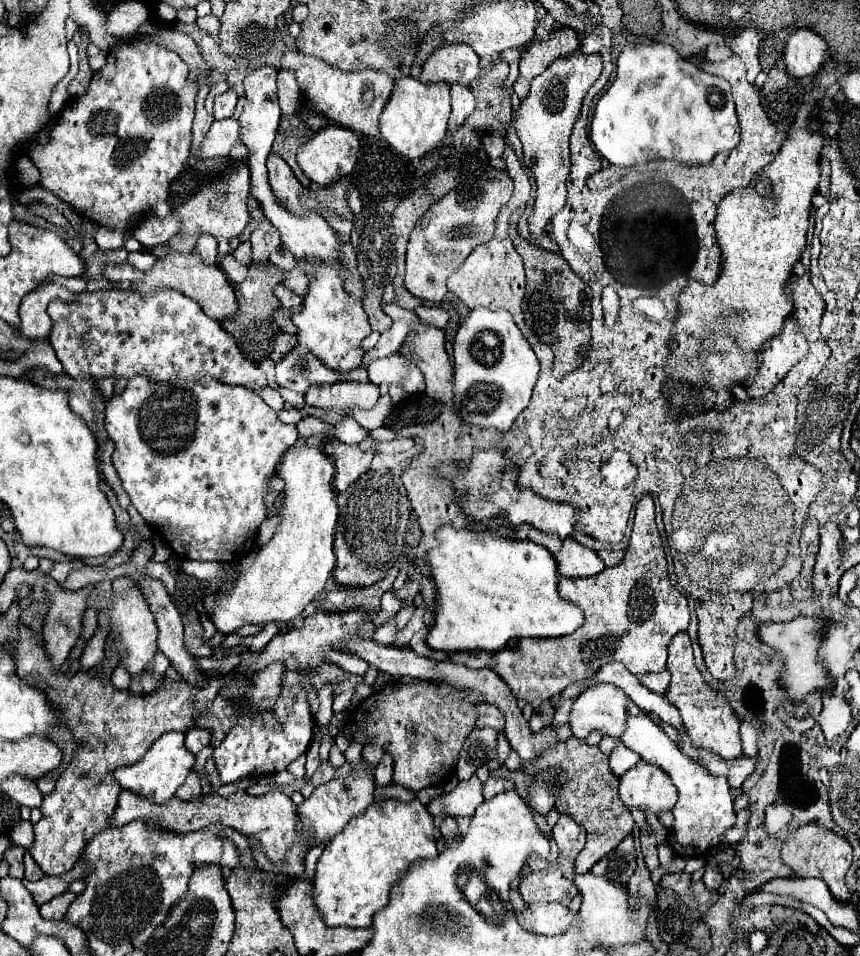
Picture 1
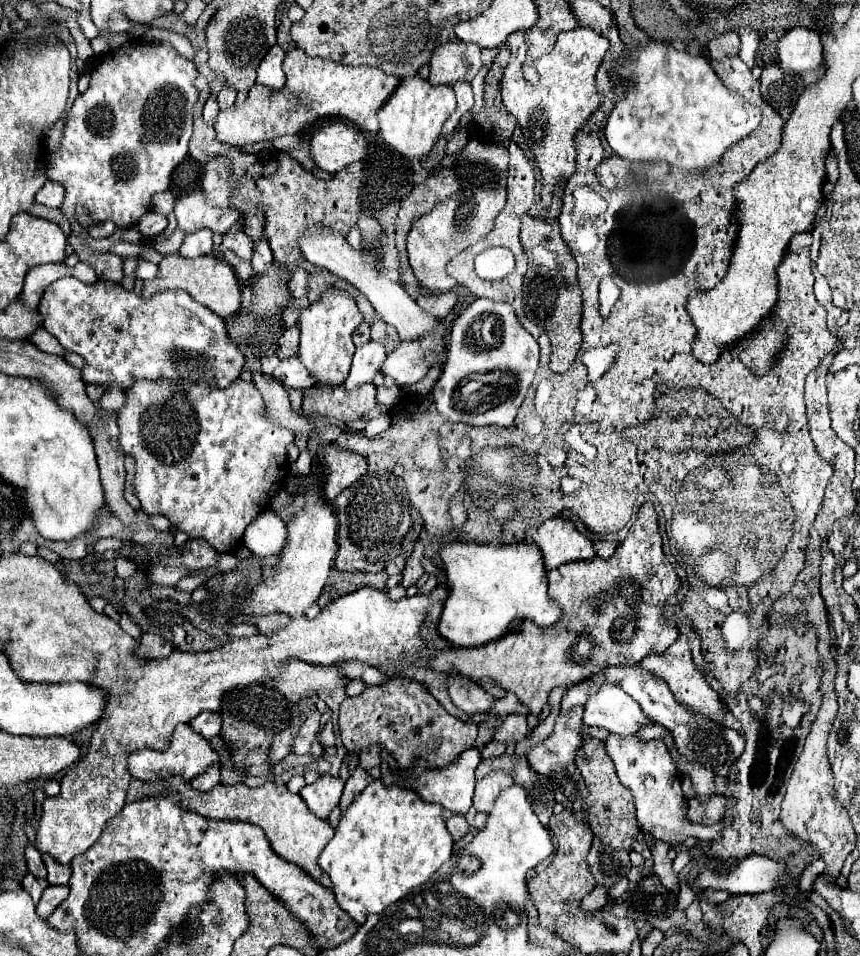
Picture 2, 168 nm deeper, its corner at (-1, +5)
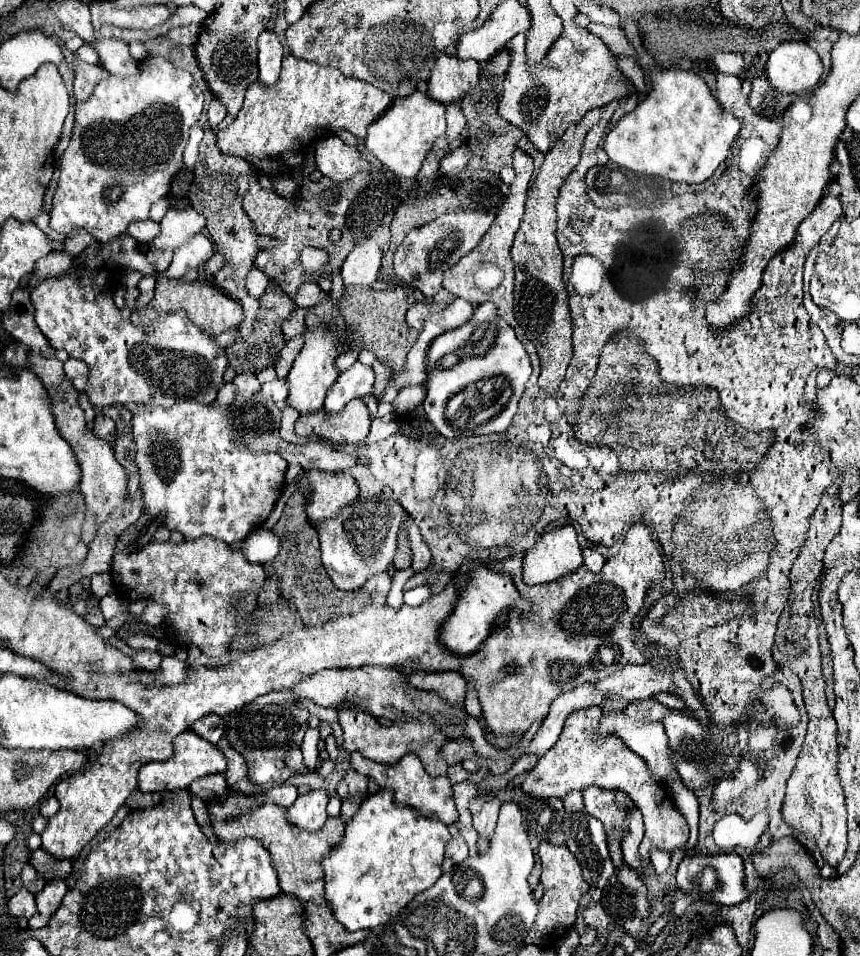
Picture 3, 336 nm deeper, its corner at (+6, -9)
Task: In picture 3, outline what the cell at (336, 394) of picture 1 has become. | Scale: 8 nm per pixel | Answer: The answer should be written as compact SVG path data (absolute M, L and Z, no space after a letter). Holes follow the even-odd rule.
M354 398L342 412L328 414L326 410L318 410L312 414L304 414L296 420L296 434L298 436L318 436L326 438L332 444L362 444L370 430L370 414L362 398Z

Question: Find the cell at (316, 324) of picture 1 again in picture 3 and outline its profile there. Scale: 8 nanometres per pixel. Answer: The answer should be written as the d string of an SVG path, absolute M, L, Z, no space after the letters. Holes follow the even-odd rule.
M316 326L316 328L306 328L304 332L304 348L296 356L290 374L286 376L286 382L290 384L290 398L288 404L296 408L300 414L310 414L316 412L324 406L324 398L328 390L334 386L334 382L340 376L340 370L336 368L336 358L340 356L338 350L338 332L328 330L326 326Z

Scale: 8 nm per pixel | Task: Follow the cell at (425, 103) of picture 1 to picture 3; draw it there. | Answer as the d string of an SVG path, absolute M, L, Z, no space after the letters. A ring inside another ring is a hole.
M414 92L406 98L398 98L392 102L392 106L368 126L366 136L366 148L396 176L416 178L418 170L422 168L422 162L430 148L434 146L436 138L440 138L446 132L446 106L432 100L424 92Z

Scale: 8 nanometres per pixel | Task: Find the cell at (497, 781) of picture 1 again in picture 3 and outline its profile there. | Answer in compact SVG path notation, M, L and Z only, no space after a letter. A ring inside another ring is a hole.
M476 796L470 802L470 814L472 814L472 824L476 828L478 834L482 836L492 836L494 826L496 826L496 818L498 818L498 810L500 810L502 802L498 798L484 798L484 796Z

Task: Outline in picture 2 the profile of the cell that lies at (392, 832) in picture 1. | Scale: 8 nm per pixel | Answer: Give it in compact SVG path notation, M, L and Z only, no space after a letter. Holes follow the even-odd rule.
M383 780L371 782L339 820L335 836L323 848L319 866L329 874L337 904L363 924L369 914L383 912L413 888L427 882L453 848L451 834L439 804L423 802L415 790L385 786Z

